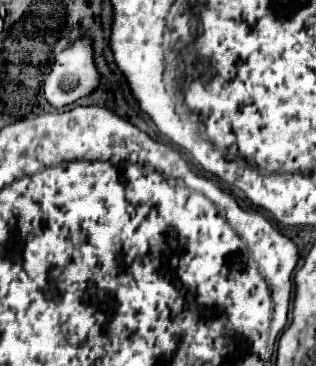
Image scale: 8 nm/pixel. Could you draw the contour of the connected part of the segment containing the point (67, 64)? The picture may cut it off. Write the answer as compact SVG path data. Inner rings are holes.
M80 36L74 40L66 50L56 54L50 74L44 82L44 96L54 108L64 108L68 104L74 104L76 100L92 94L100 86L100 72L94 64L94 40L90 36Z

